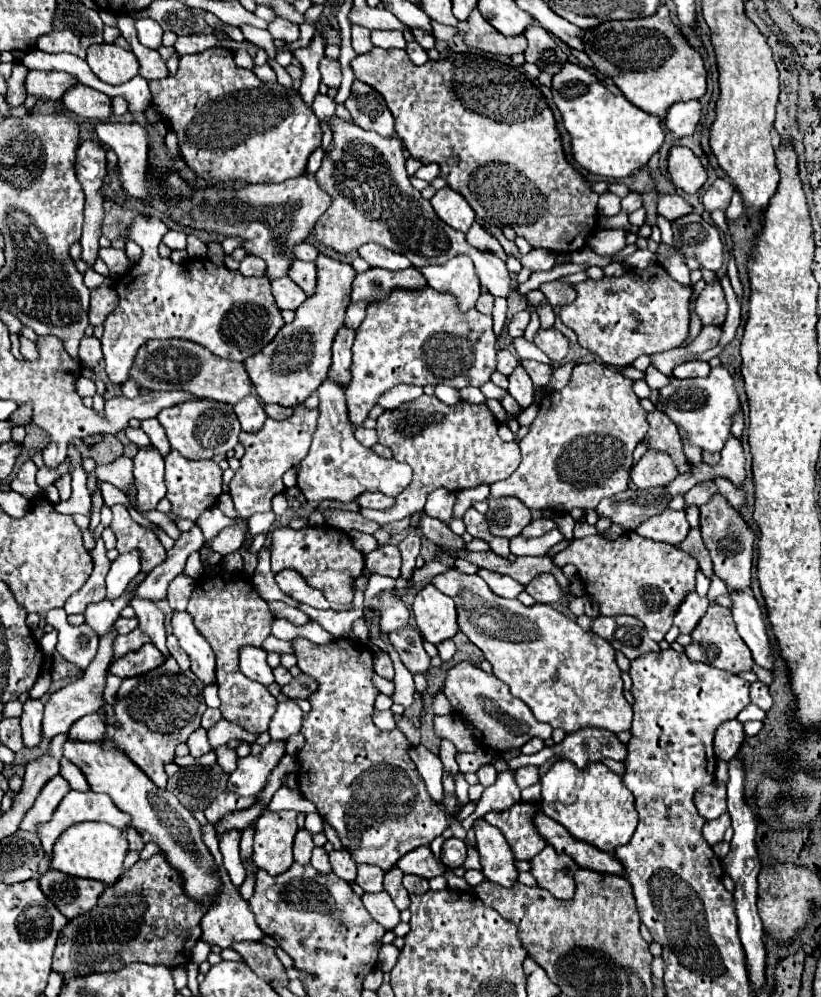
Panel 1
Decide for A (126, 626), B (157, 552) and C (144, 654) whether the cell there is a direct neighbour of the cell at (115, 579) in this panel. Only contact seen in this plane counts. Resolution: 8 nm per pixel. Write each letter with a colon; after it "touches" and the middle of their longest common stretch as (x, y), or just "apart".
A: apart
B: touches (140, 555)
C: apart

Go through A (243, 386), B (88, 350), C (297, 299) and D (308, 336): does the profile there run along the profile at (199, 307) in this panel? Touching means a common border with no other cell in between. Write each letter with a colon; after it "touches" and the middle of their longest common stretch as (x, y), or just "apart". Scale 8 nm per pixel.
A: touches (184, 339)
B: touches (101, 350)
C: touches (274, 298)
D: touches (266, 344)

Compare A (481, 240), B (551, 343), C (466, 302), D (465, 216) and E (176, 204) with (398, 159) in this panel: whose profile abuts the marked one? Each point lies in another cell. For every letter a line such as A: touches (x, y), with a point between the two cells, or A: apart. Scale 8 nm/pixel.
A: touches (483, 250)
B: apart
C: touches (456, 256)
D: touches (443, 220)
E: touches (325, 192)

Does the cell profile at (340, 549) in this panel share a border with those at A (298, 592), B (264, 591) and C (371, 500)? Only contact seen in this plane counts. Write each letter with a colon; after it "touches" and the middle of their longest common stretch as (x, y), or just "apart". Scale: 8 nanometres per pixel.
A: touches (306, 582)
B: touches (270, 564)
C: apart

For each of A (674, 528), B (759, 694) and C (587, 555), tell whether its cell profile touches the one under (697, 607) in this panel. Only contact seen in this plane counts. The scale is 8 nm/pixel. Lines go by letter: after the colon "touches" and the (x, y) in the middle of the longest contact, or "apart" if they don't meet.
A: apart
B: apart
C: touches (677, 611)

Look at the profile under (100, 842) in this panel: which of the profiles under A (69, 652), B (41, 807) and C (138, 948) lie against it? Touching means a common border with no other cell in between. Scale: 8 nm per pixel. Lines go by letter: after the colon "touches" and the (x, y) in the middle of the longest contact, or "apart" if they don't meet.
A: apart
B: apart
C: touches (114, 882)

